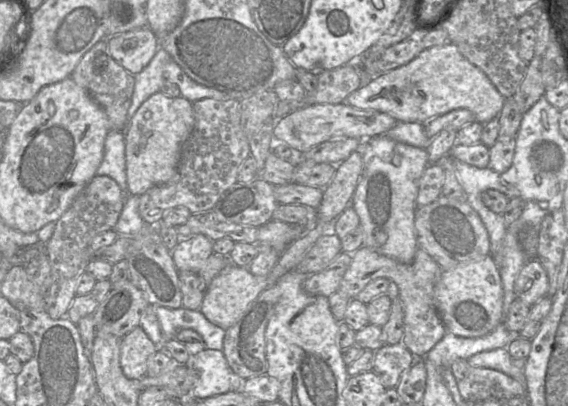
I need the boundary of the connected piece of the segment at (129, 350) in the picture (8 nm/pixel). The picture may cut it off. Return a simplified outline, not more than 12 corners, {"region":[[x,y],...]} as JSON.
{"region":[[141,326],[121,340],[120,366],[131,380],[147,375],[158,350]]}

